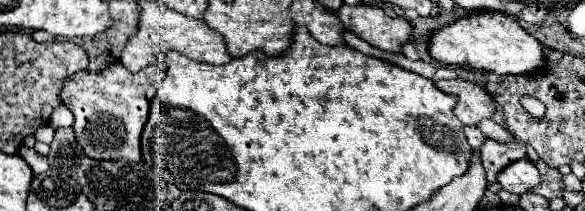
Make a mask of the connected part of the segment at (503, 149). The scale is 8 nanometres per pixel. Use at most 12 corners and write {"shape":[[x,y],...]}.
{"shape":[[486,139],[480,147],[488,185],[502,167],[524,157],[516,143]]}

